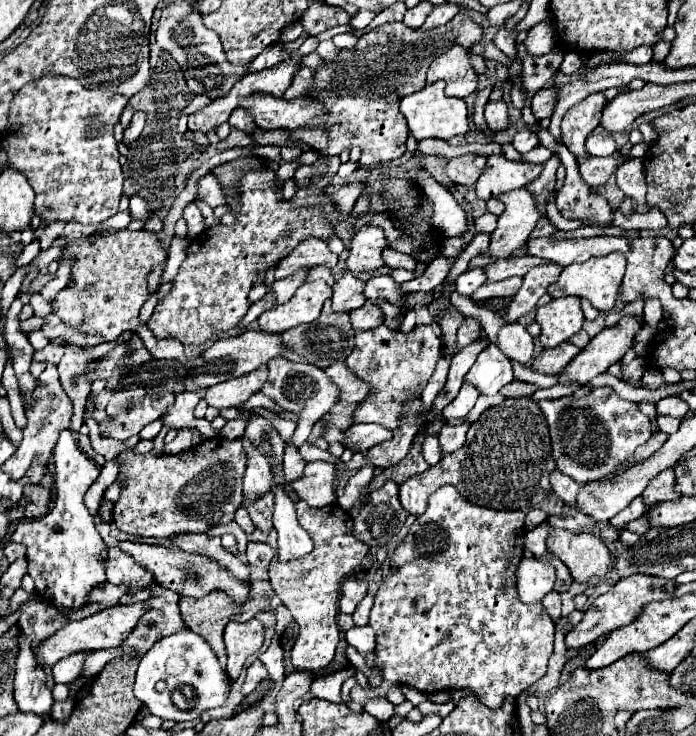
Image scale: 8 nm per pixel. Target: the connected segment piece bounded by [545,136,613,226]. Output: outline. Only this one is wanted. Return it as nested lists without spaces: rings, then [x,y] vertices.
[[[553,136],[545,142],[545,146],[549,146],[561,158],[561,164],[567,170],[565,184],[555,194],[555,204],[559,208],[561,216],[570,220],[583,220],[587,224],[607,226],[613,218],[613,212],[609,210],[607,200],[599,194],[595,194],[593,190],[589,190],[589,186],[581,180],[575,156],[567,150],[565,144],[555,142]]]

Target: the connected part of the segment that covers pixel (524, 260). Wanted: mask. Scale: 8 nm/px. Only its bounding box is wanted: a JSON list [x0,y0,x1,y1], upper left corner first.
[485,256,551,282]

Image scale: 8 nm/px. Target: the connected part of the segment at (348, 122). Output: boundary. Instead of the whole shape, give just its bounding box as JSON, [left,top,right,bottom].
[293,12,483,168]

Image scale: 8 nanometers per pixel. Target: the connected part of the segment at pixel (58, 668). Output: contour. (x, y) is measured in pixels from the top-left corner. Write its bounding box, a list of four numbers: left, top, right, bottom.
[53,652,89,684]

